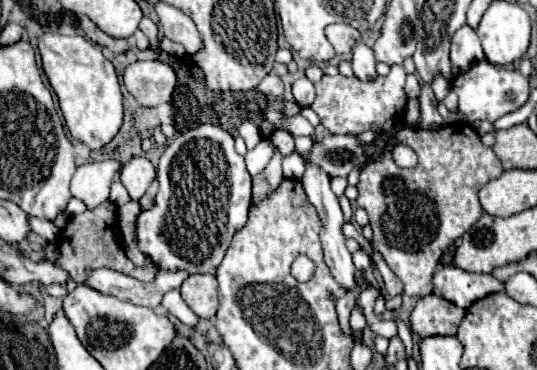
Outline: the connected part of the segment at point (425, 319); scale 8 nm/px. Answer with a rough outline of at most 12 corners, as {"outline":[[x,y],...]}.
{"outline":[[437,294],[411,312],[419,338],[455,336],[463,308]]}

